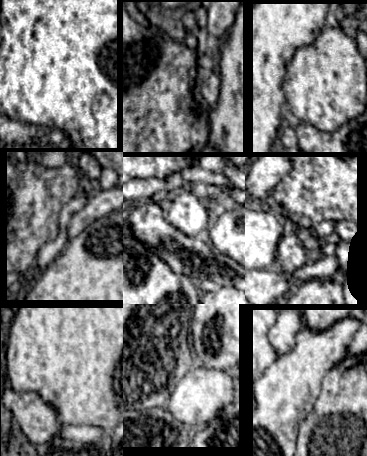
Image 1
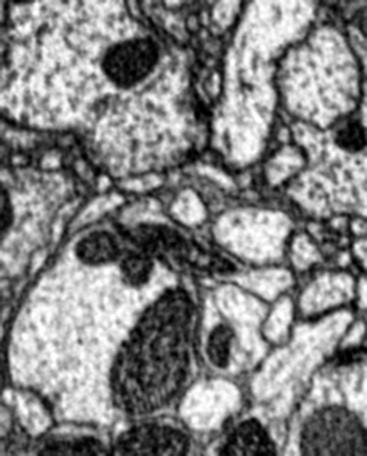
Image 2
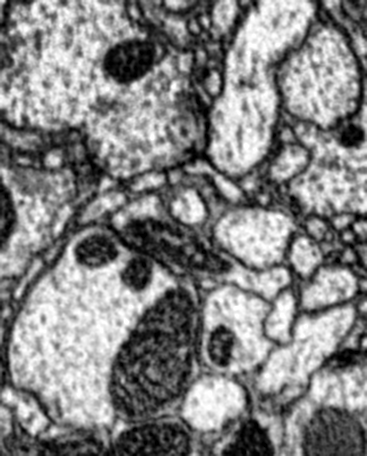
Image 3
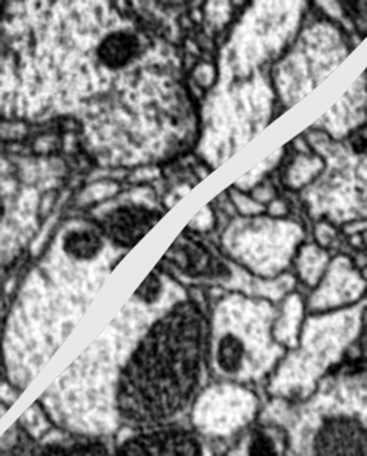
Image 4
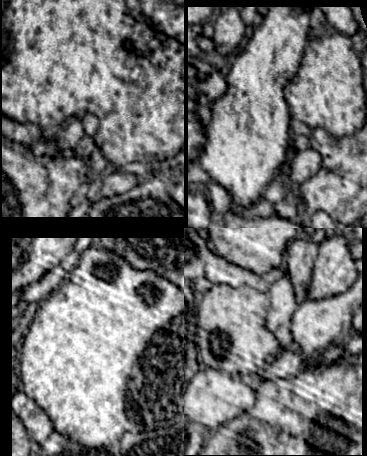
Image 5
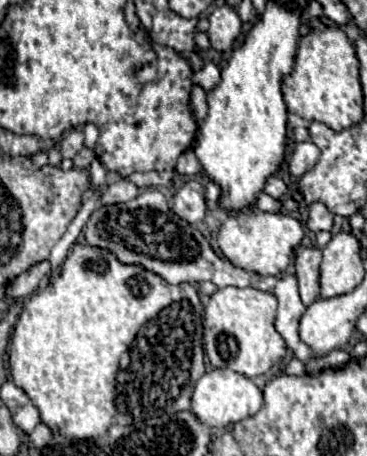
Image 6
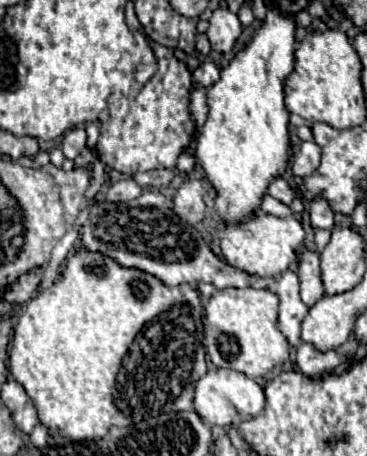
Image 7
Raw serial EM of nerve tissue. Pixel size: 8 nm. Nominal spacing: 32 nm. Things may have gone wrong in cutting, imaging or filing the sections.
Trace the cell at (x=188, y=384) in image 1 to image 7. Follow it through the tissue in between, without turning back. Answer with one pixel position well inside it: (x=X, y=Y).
(x=225, y=397)

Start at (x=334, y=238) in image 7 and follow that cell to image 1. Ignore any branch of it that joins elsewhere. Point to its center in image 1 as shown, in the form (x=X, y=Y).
(x=315, y=299)

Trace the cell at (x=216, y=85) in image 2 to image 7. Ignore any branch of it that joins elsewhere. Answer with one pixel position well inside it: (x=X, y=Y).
(x=208, y=74)

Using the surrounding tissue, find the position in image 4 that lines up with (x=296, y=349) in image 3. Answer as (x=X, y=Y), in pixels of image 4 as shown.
(x=303, y=355)

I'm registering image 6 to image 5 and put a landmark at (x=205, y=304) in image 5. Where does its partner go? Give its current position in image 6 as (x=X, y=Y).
(x=211, y=306)

